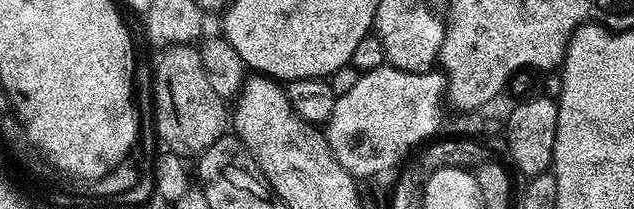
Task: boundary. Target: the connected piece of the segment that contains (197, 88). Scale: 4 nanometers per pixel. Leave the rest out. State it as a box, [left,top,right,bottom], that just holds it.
[155,47,228,158]

